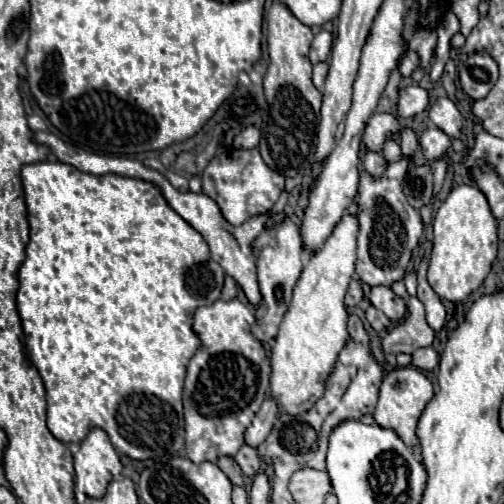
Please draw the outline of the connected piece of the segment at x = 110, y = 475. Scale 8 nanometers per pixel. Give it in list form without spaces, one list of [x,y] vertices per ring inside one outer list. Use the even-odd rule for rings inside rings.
[[[92,428],[82,440],[80,450],[74,454],[76,488],[92,498],[98,498],[104,496],[110,480],[120,476],[122,464],[110,444],[110,438],[102,432],[102,428]]]

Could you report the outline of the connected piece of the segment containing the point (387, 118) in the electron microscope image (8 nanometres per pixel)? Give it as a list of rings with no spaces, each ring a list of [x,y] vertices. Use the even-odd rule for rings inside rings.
[[[372,114],[366,122],[366,130],[362,142],[366,148],[382,152],[384,142],[398,130],[398,120],[392,114]]]

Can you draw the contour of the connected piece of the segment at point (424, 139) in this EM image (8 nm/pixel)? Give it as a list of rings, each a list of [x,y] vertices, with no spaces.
[[[432,126],[422,132],[420,146],[422,146],[424,156],[432,162],[432,160],[438,160],[450,148],[450,138],[440,128]]]

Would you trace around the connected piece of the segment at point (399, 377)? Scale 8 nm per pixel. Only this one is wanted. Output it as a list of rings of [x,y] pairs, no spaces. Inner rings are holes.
[[[414,366],[396,368],[396,370],[388,372],[388,376],[382,380],[378,404],[376,404],[376,410],[374,410],[374,420],[382,428],[394,430],[402,438],[402,442],[408,448],[412,448],[412,446],[418,444],[416,424],[418,424],[418,420],[420,420],[426,404],[432,400],[432,396],[434,396],[434,390],[432,390],[430,380],[424,374],[420,374]]]

